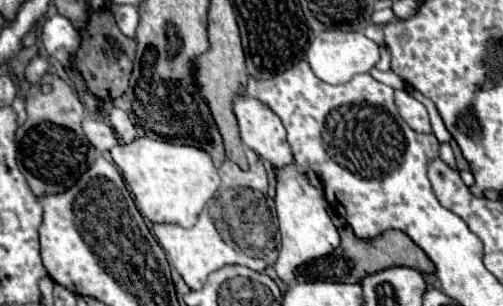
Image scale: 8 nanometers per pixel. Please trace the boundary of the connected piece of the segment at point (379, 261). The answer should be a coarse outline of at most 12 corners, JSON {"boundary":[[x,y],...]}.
{"boundary":[[329,210],[349,260],[343,282],[391,266],[433,272],[433,262],[397,230],[357,238]]}

